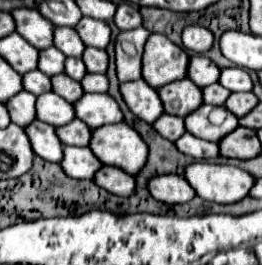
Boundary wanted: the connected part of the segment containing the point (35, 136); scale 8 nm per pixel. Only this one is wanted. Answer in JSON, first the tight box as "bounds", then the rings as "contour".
{"bounds":[26,121,64,163],"contour":[[[34,121],[30,127],[26,127],[26,135],[30,135],[30,143],[34,147],[34,153],[50,163],[60,163],[64,157],[64,145],[56,135],[56,129],[48,123]]]}

